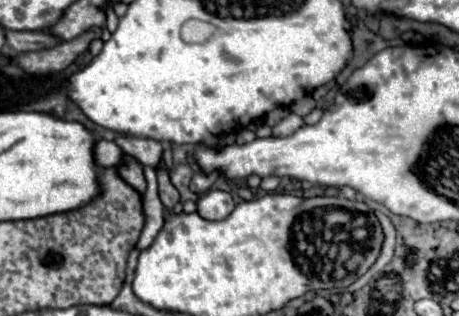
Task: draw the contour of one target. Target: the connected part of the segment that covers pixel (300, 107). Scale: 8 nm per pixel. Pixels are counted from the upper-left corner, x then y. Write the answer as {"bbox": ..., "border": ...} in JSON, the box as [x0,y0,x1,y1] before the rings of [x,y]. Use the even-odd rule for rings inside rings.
{"bbox":[290,95,316,117],"border":[[[308,95],[308,97],[304,97],[304,99],[298,99],[296,103],[292,103],[292,107],[290,107],[290,109],[292,109],[296,115],[300,115],[300,117],[306,117],[306,115],[308,115],[308,113],[310,113],[314,107],[316,107],[316,101],[314,101],[314,99]]]}

